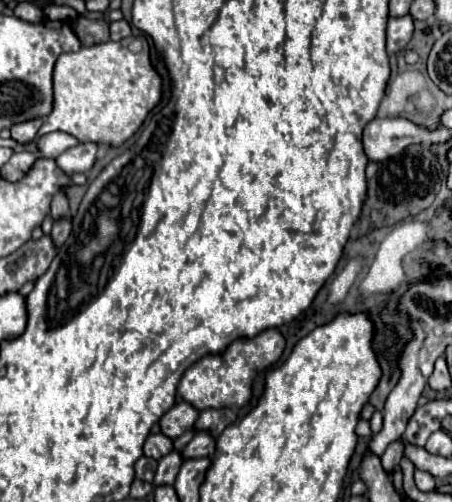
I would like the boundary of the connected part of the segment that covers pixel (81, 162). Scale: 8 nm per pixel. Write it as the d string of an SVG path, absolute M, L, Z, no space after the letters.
M84 142L78 144L66 152L62 152L56 158L56 164L66 172L66 174L74 174L74 172L88 172L96 160L96 150L98 144L94 142Z

